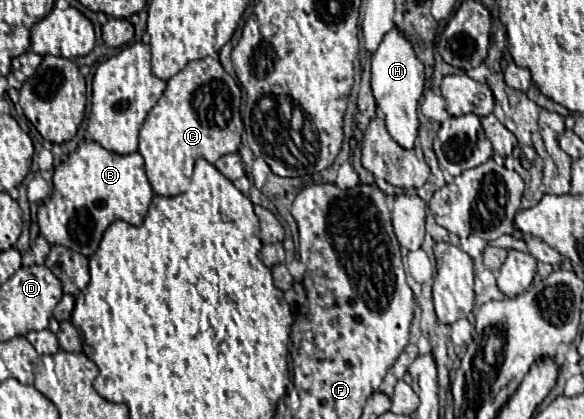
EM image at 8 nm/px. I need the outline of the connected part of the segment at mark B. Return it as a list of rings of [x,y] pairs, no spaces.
[[[83,141],[55,167],[53,195],[39,207],[37,221],[41,233],[51,245],[65,245],[91,257],[97,251],[105,229],[115,219],[141,225],[151,199],[153,189],[147,181],[143,157],[139,153],[119,155],[103,149],[95,141]]]

